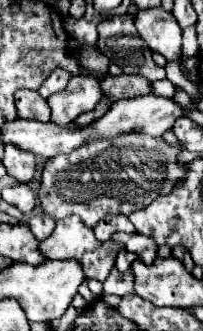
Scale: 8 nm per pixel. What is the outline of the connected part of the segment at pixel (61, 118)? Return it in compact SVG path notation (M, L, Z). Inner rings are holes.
M71 77L69 85L49 97L49 107L51 107L51 123L55 125L69 125L75 117L79 117L85 111L93 111L95 105L101 101L103 93L93 77Z

